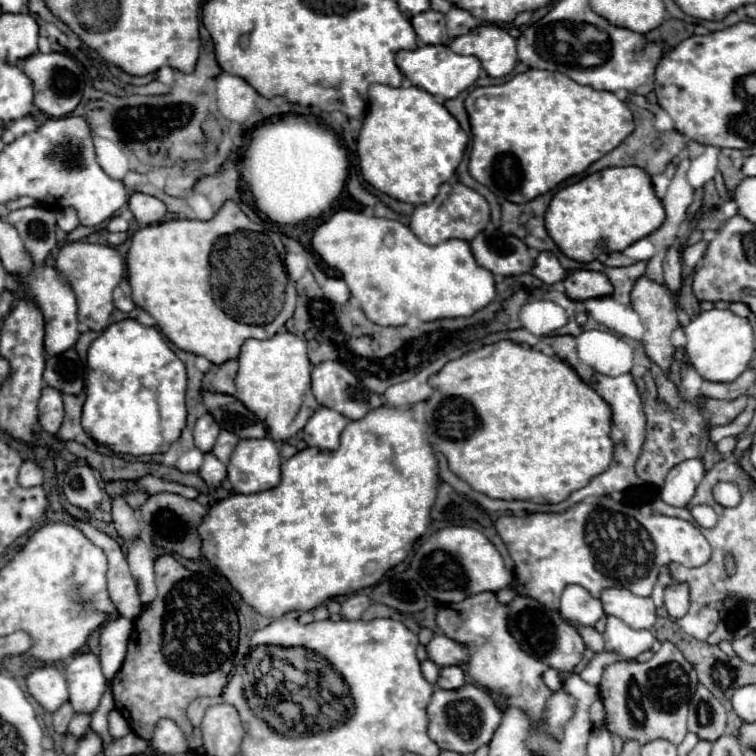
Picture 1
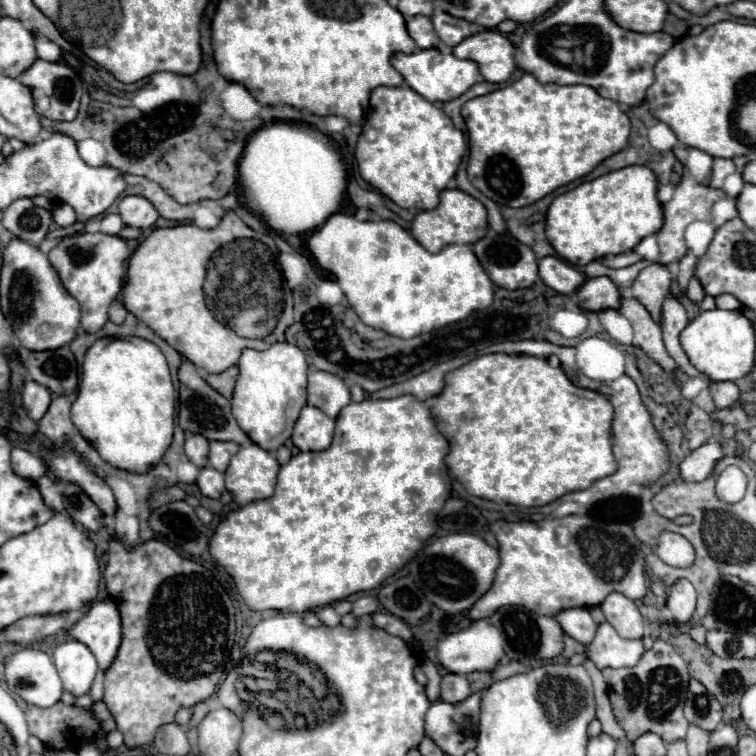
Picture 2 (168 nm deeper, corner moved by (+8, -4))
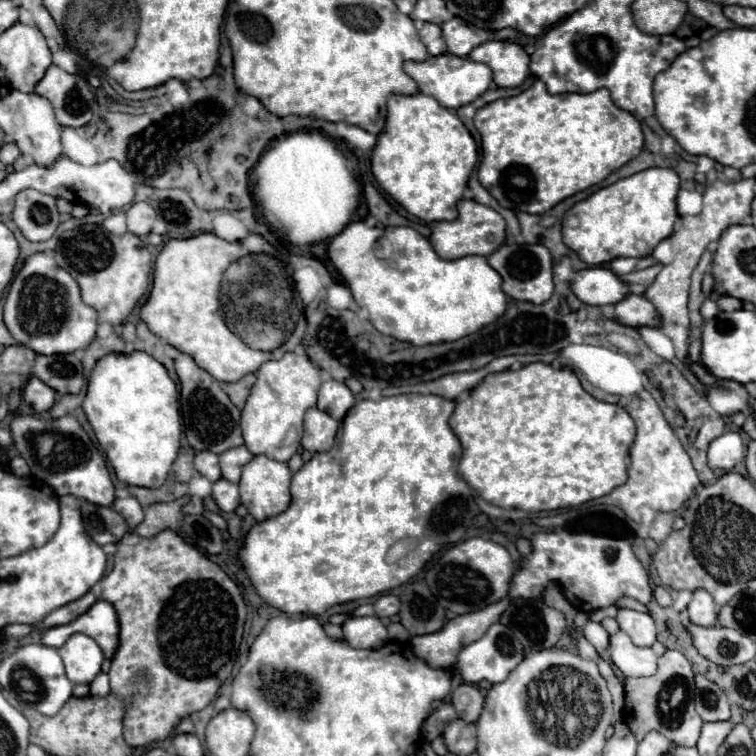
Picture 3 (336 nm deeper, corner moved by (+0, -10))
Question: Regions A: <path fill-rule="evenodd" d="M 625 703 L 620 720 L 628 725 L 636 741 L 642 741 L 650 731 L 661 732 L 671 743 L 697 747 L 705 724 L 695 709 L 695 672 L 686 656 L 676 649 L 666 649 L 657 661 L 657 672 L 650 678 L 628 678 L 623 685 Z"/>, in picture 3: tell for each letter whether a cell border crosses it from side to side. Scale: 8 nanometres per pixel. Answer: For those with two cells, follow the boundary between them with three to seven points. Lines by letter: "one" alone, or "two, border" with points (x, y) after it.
A: one

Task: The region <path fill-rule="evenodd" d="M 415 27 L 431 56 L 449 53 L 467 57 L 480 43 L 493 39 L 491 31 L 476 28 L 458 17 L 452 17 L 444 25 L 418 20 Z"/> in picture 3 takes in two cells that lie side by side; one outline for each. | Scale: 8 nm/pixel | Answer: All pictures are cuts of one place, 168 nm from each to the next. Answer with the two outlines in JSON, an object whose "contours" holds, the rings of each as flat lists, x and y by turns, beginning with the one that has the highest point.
{"contours":[[[452,17,441,25,447,53,456,57,467,57,480,43,493,39,491,31,483,30,468,24,462,18]],[[418,20,415,21,415,27,417,27,420,40,426,46,429,55,440,56,440,54,447,53,441,25]]]}

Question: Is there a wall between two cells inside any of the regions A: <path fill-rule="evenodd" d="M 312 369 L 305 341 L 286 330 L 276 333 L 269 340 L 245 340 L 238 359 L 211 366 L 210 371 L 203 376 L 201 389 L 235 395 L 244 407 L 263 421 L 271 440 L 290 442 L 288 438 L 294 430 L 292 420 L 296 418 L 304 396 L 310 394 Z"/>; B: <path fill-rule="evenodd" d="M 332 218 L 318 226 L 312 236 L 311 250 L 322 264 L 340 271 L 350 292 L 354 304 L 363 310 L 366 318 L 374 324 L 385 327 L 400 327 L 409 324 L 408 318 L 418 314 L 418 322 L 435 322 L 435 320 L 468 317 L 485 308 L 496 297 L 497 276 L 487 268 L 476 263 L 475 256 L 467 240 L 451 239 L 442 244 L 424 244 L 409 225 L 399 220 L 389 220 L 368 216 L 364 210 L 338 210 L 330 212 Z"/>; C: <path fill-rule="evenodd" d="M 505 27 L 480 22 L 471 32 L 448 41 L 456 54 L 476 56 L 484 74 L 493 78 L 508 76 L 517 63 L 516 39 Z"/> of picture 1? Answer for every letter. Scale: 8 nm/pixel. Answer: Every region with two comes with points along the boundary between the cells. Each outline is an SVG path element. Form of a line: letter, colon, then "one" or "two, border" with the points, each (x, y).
A: two, border (237, 359), (238, 368), (234, 379), (235, 395)
B: one
C: one

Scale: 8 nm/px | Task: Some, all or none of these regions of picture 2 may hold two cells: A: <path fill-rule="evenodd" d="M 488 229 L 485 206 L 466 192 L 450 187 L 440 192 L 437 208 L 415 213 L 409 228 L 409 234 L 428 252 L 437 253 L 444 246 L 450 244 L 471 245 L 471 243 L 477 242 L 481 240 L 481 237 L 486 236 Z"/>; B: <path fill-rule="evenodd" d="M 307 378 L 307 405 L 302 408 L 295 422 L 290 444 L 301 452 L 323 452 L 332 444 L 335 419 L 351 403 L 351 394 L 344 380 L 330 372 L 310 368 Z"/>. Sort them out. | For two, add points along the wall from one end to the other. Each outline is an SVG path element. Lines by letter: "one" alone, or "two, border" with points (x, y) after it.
A: one
B: two, border (307, 405), (319, 407), (334, 419)

